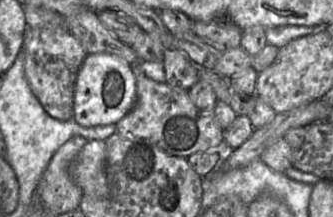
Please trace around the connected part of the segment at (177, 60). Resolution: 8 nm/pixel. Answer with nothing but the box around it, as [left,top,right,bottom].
[164,49,199,90]

